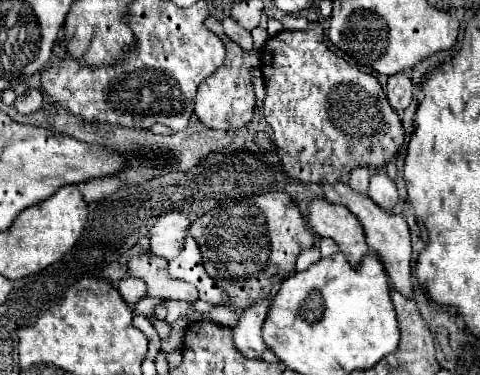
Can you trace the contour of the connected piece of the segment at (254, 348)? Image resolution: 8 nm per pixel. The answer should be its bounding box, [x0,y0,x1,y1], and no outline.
[233,300,271,358]

